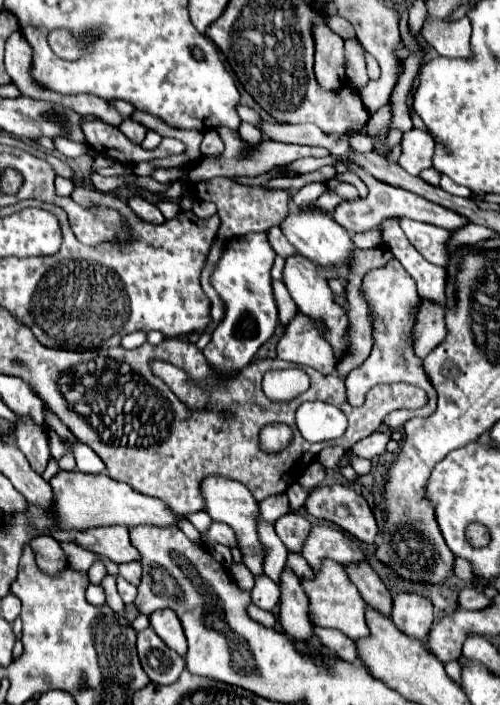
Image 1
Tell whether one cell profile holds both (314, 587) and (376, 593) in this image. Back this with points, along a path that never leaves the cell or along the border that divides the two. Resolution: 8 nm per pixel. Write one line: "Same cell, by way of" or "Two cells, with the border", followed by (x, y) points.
Two cells, with the border (344, 565), (349, 580), (355, 584), (360, 592), (360, 597), (363, 597), (367, 606)

